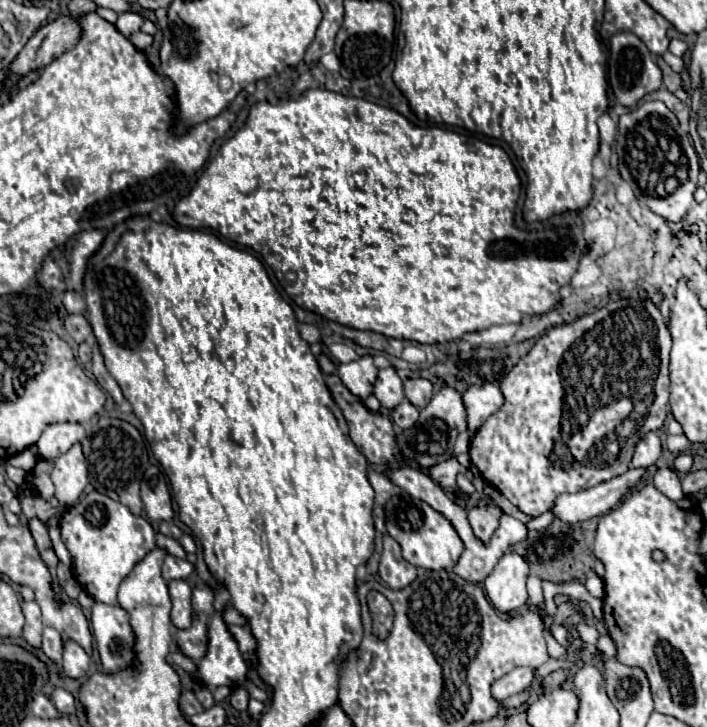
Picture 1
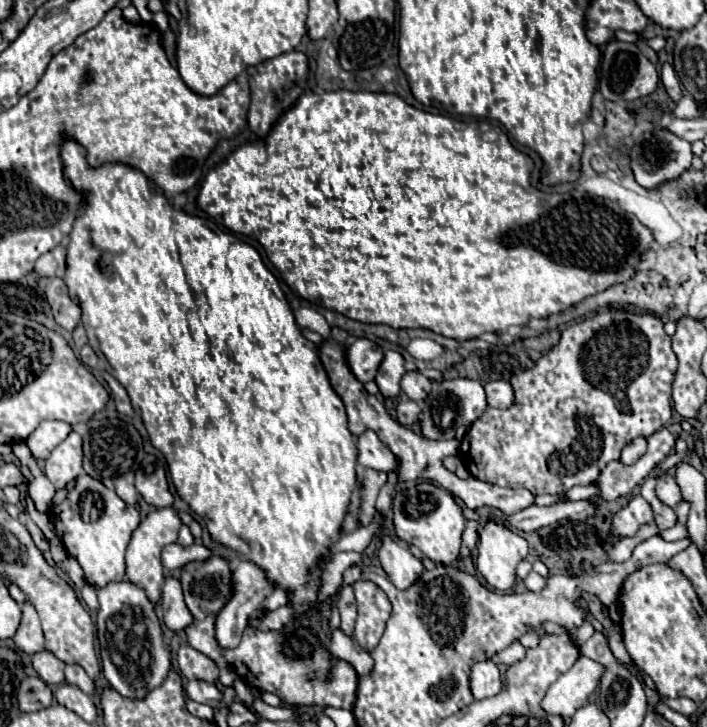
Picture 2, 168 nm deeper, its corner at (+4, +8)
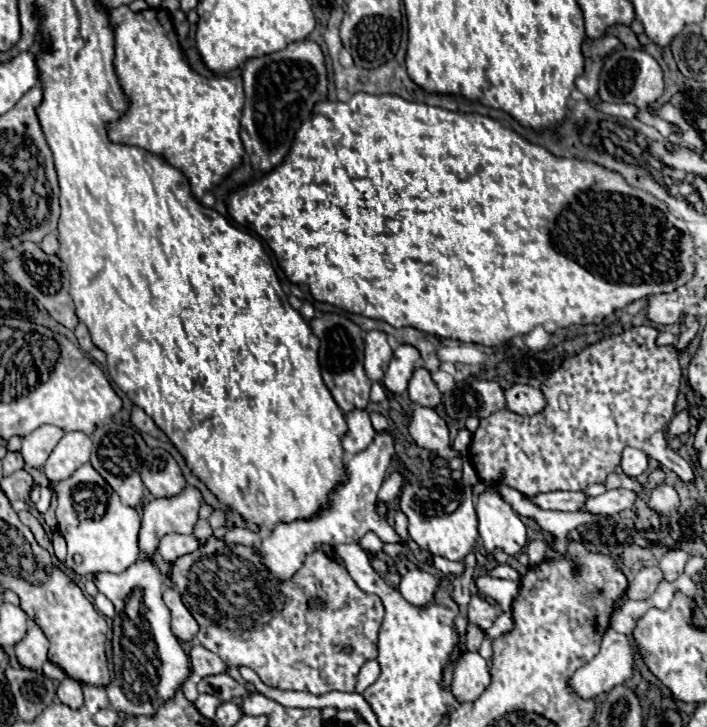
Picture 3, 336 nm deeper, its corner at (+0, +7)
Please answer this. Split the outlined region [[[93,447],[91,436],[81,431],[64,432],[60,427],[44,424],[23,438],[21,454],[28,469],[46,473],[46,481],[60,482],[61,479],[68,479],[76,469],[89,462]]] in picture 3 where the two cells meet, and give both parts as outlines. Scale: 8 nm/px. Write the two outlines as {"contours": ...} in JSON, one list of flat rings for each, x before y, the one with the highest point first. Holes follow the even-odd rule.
{"contours":[[[44,424,23,438,21,454,28,469,42,470,50,453,65,435,63,429]],[[81,431,65,432,62,439,50,453,41,473,46,473,46,481,60,482,68,479,76,469,91,459,94,444,89,435]]]}

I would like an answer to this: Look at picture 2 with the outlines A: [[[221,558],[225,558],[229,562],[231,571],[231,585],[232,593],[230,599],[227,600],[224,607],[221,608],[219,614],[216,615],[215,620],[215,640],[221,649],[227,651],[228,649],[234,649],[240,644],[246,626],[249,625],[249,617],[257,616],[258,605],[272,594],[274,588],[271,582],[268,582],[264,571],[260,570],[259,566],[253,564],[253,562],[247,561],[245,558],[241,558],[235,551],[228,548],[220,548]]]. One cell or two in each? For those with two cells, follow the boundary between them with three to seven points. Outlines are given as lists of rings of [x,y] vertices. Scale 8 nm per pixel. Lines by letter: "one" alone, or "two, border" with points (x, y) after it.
A: one

